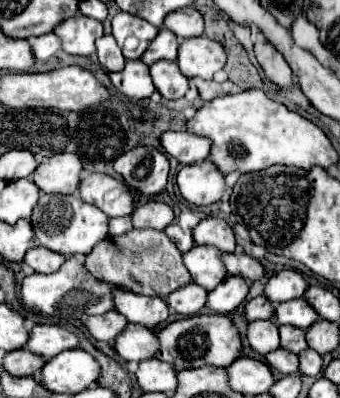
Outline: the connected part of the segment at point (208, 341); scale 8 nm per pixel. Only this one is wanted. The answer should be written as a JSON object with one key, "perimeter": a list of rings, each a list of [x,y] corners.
{"perimeter":[[[218,313],[194,315],[174,321],[158,333],[158,339],[160,339],[160,351],[156,353],[156,357],[160,361],[178,363],[178,371],[206,367],[206,365],[228,367],[242,355],[242,339],[236,325],[228,315],[218,315]]]}

